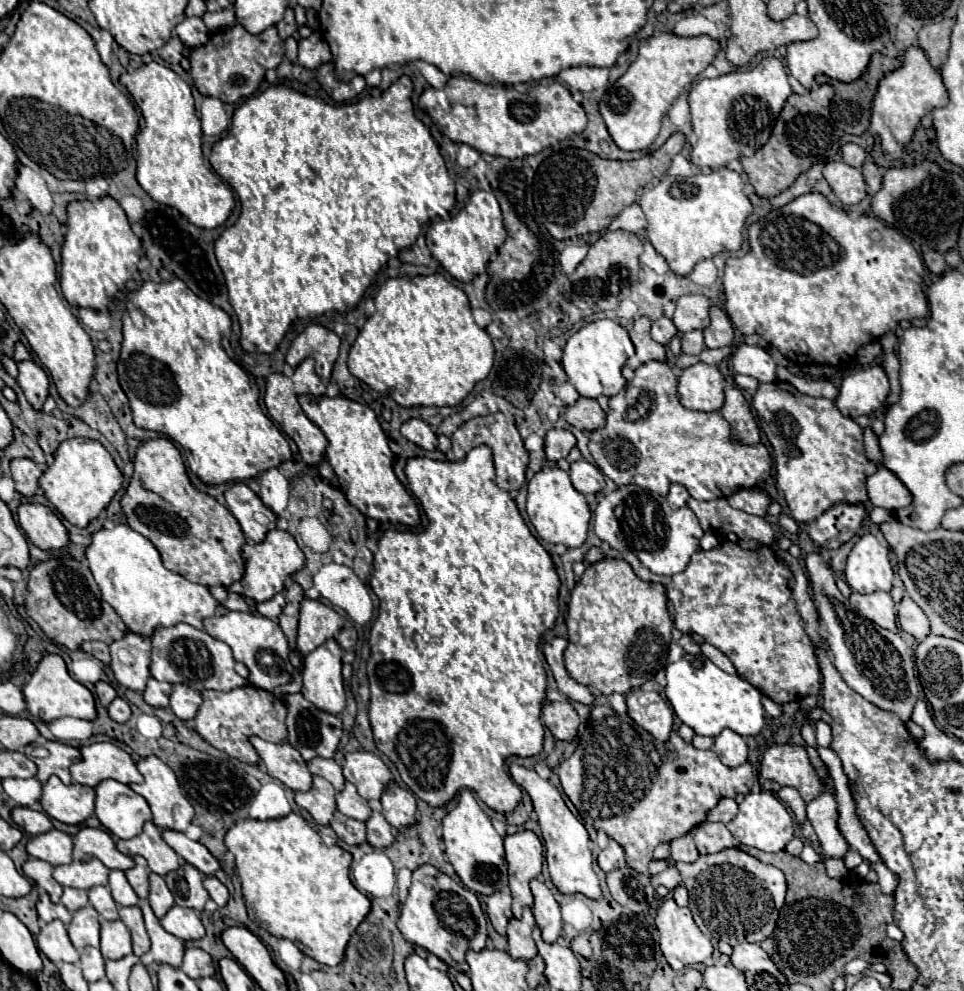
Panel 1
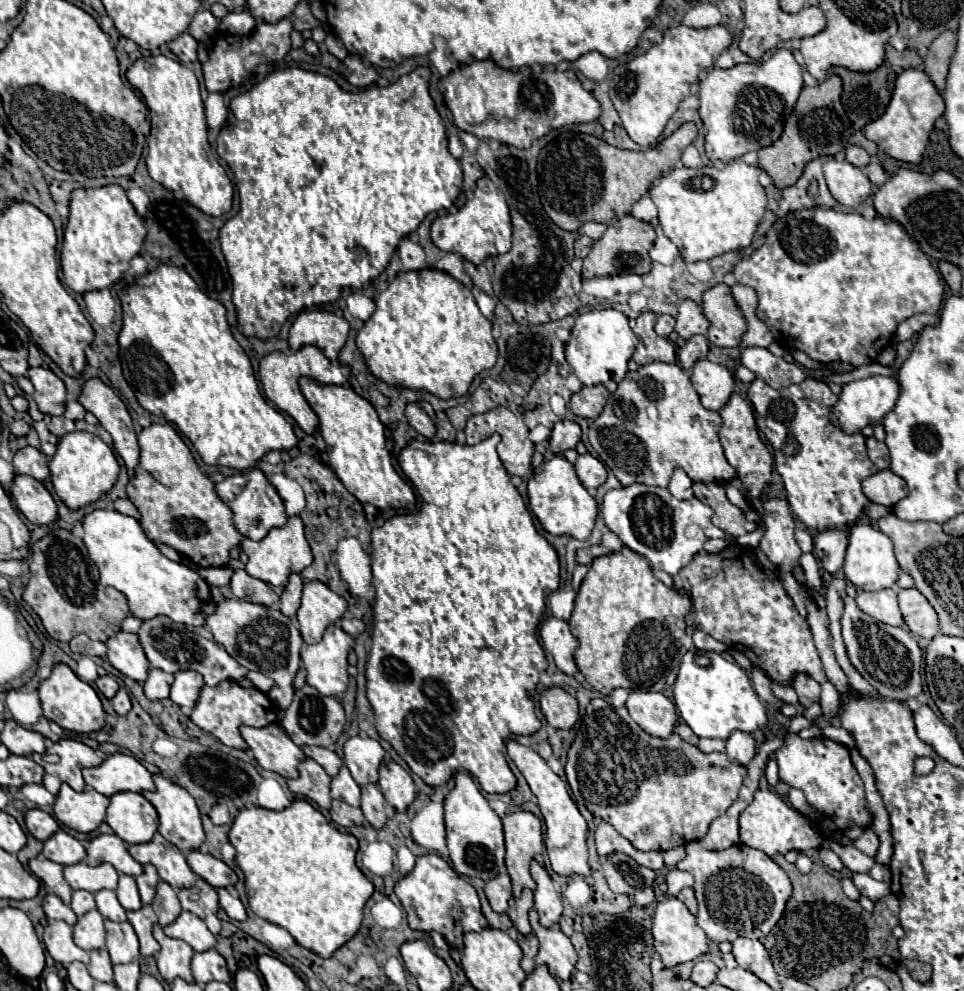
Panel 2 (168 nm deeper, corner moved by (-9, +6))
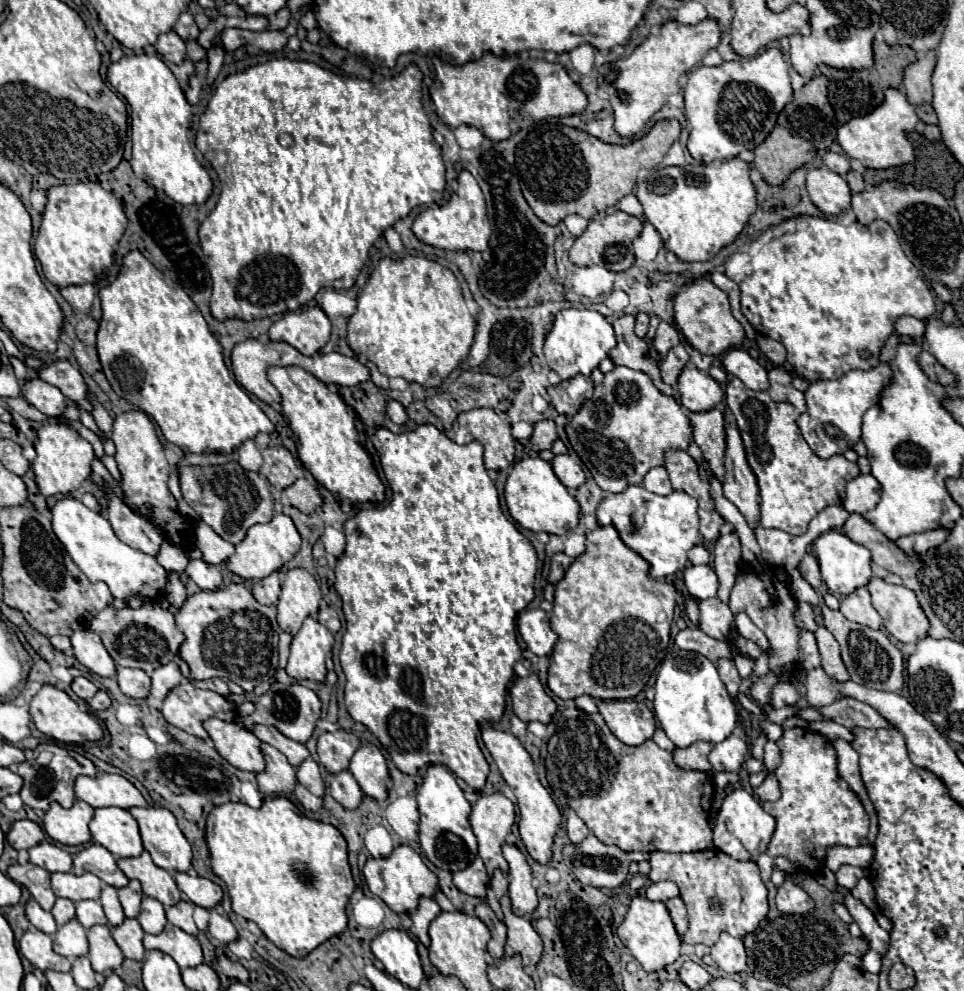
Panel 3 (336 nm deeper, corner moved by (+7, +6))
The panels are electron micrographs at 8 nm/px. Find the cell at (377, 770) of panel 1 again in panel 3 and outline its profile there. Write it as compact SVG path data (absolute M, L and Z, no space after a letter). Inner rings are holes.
M336 730L336 732L326 732L318 738L318 756L320 764L336 774L348 770L350 758L354 752L360 748L358 736L346 732L346 730Z

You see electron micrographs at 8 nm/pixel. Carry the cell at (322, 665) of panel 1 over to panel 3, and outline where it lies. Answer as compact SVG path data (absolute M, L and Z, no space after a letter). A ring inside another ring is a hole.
M306 618L300 632L294 634L290 646L290 658L286 672L296 680L324 682L326 680L326 656L330 654L334 636L318 620Z

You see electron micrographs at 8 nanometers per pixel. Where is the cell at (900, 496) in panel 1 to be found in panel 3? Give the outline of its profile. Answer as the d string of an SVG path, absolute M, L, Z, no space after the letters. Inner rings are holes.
M860 474L846 484L844 508L852 514L864 514L872 510L880 500L880 482L872 474Z

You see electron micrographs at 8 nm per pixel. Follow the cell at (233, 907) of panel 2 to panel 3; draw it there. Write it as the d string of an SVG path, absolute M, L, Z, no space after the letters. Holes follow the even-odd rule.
M210 908L210 926L208 926L208 930L210 930L212 938L220 940L222 944L230 944L238 936L234 924L230 922L230 918L218 914L216 908Z

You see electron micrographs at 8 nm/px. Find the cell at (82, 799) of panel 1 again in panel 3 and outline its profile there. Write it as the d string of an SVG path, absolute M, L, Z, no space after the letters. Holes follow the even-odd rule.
M74 800L72 808L62 808L52 802L44 814L44 830L56 842L78 846L90 840L88 822L94 816L94 808L84 804L84 800Z

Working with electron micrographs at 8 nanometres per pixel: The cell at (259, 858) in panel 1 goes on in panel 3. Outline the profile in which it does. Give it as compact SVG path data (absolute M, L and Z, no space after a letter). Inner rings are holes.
M284 796L266 798L258 810L242 802L226 802L208 814L206 840L210 846L212 870L226 882L232 910L258 924L266 938L280 950L304 958L316 946L347 928L346 906L356 884L348 866L346 840L332 824L310 820Z

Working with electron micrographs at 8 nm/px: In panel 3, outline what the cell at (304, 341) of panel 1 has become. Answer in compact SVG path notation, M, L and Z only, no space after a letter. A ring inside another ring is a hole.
M318 306L290 312L272 324L270 340L288 342L306 356L318 354L330 338L330 320Z

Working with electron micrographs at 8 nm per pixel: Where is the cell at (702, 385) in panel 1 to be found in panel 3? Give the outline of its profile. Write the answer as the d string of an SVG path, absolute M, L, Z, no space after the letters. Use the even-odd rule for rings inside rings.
M686 366L678 378L680 402L690 412L706 412L722 402L720 384L706 372L700 372L696 366Z

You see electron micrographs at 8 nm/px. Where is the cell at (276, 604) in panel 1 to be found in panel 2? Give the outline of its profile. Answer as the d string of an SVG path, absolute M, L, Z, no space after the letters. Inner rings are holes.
M234 570L228 586L236 598L250 600L250 602L264 604L264 606L278 604L278 594L268 584L264 584L262 580L248 576L244 570Z

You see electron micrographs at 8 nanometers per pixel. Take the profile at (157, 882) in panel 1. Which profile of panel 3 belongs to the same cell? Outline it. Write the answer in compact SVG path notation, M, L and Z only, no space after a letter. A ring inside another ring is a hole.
M150 896L142 898L142 910L138 914L138 922L144 932L148 934L160 934L166 926L164 906L158 900L152 900Z

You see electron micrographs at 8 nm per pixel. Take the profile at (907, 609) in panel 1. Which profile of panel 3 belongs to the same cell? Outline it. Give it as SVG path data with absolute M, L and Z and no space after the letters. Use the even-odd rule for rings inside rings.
M880 578L868 584L872 604L884 620L884 628L900 642L918 642L928 632L928 618L924 616L916 594L906 586L892 586Z

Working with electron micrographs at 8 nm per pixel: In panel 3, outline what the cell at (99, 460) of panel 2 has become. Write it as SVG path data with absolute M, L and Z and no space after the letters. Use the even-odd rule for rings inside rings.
M44 424L38 430L38 442L34 444L36 458L32 462L32 470L36 474L36 484L42 496L56 496L56 494L72 494L82 488L82 484L92 474L92 458L94 450L88 440L84 440L76 430L62 426L62 424Z

